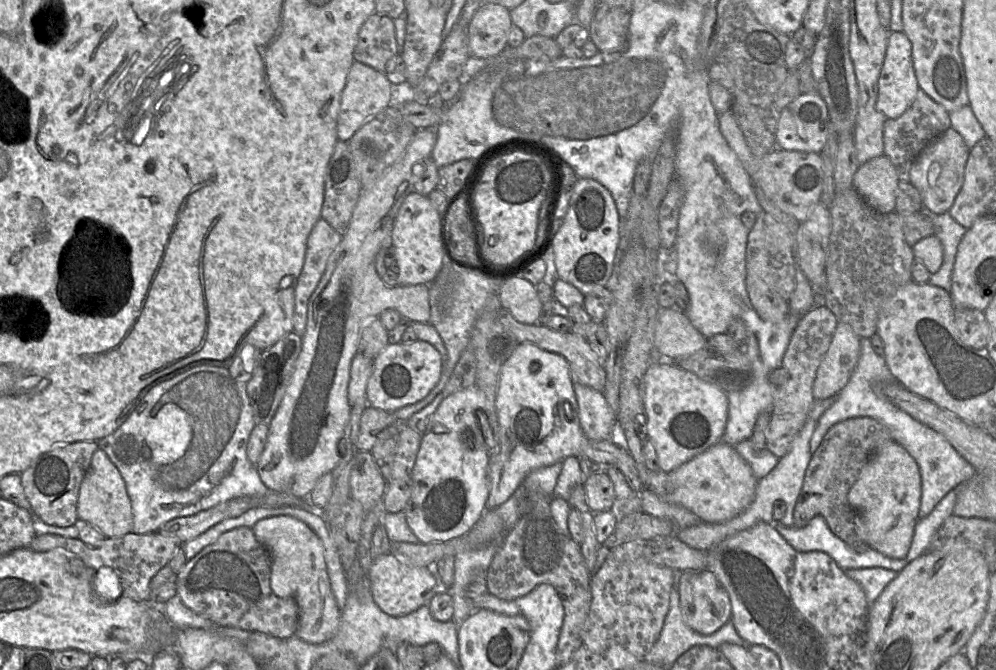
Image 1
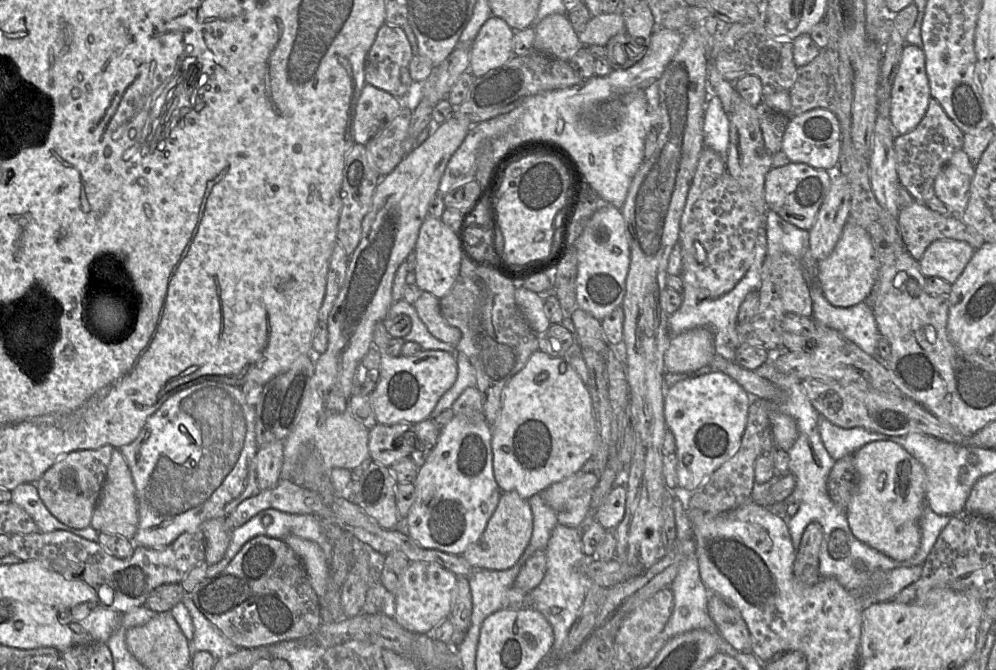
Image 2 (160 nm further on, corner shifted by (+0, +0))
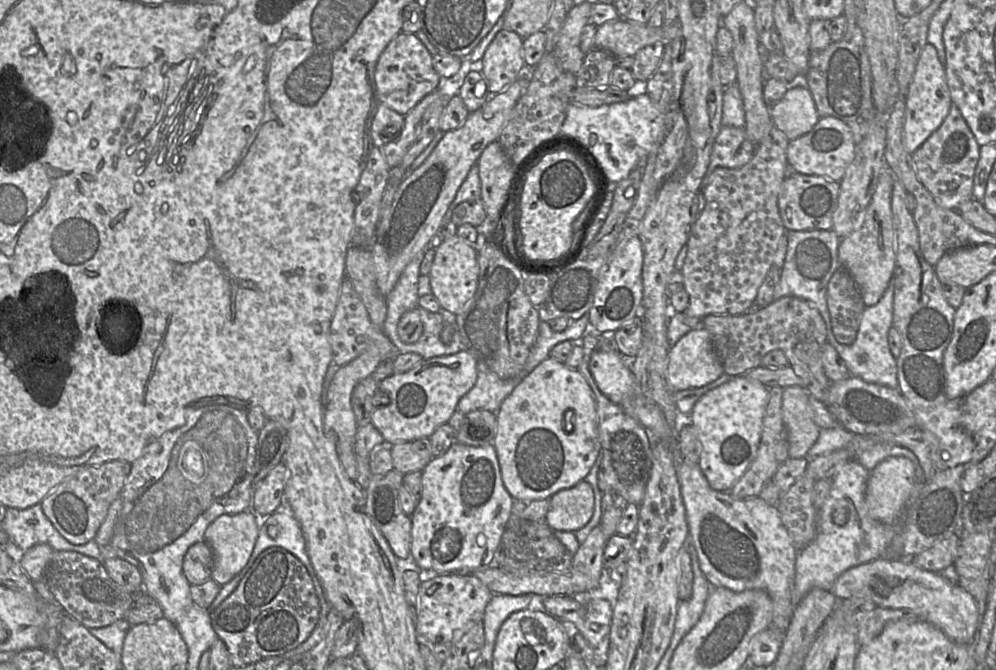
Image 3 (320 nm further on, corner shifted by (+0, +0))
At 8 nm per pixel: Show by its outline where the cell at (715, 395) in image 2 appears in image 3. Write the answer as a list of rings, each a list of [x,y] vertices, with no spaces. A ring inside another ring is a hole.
[[[740,375],[709,390],[695,403],[689,422],[702,445],[698,465],[714,490],[729,492],[755,461],[769,398],[769,389]]]

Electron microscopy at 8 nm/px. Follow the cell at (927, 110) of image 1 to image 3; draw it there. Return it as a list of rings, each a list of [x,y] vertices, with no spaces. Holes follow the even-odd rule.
[[[952,103],[940,127],[911,156],[919,180],[939,206],[957,211],[962,204],[973,198],[980,145],[955,104]]]

